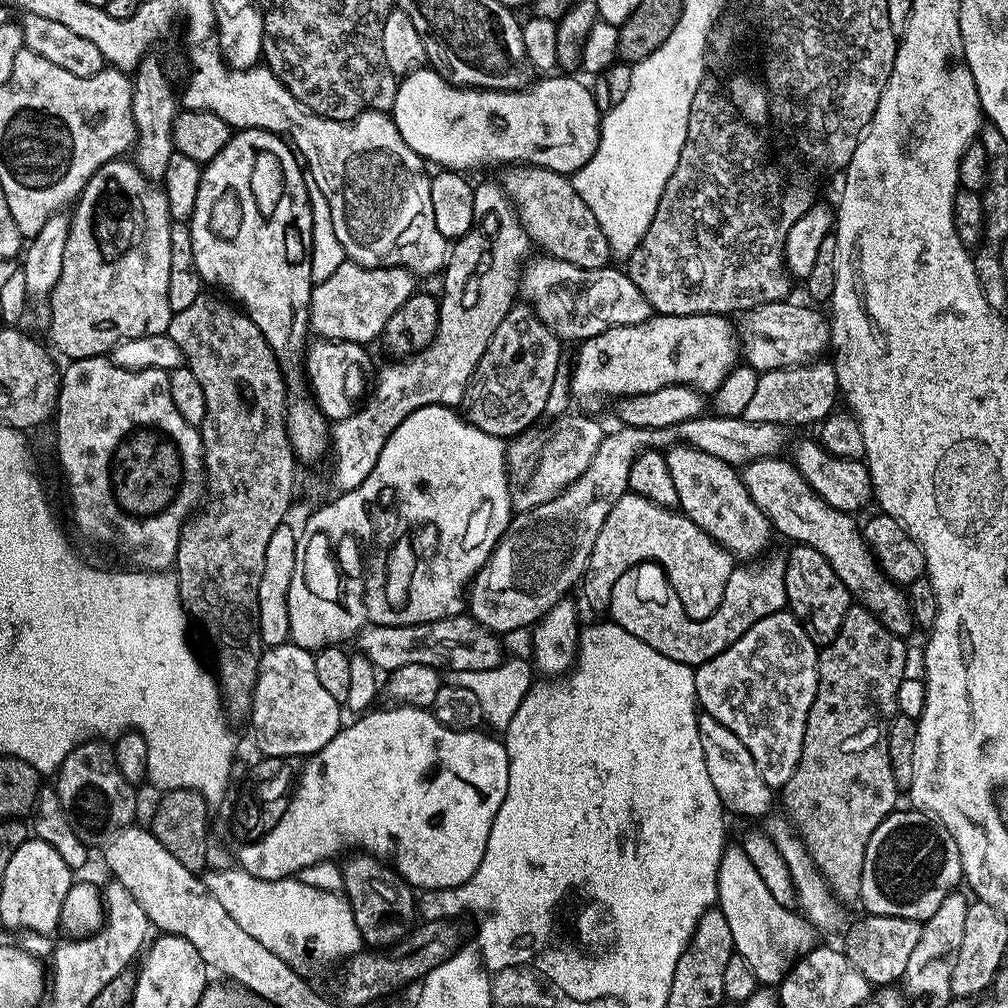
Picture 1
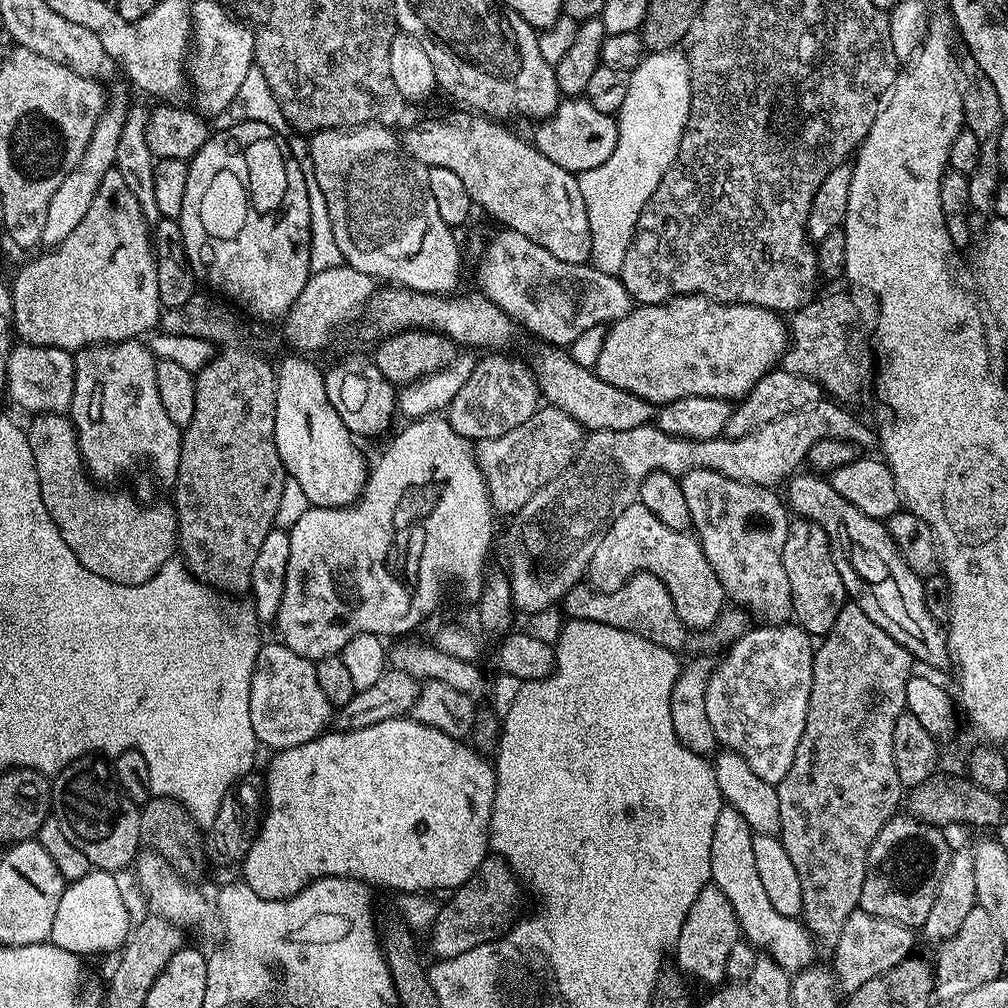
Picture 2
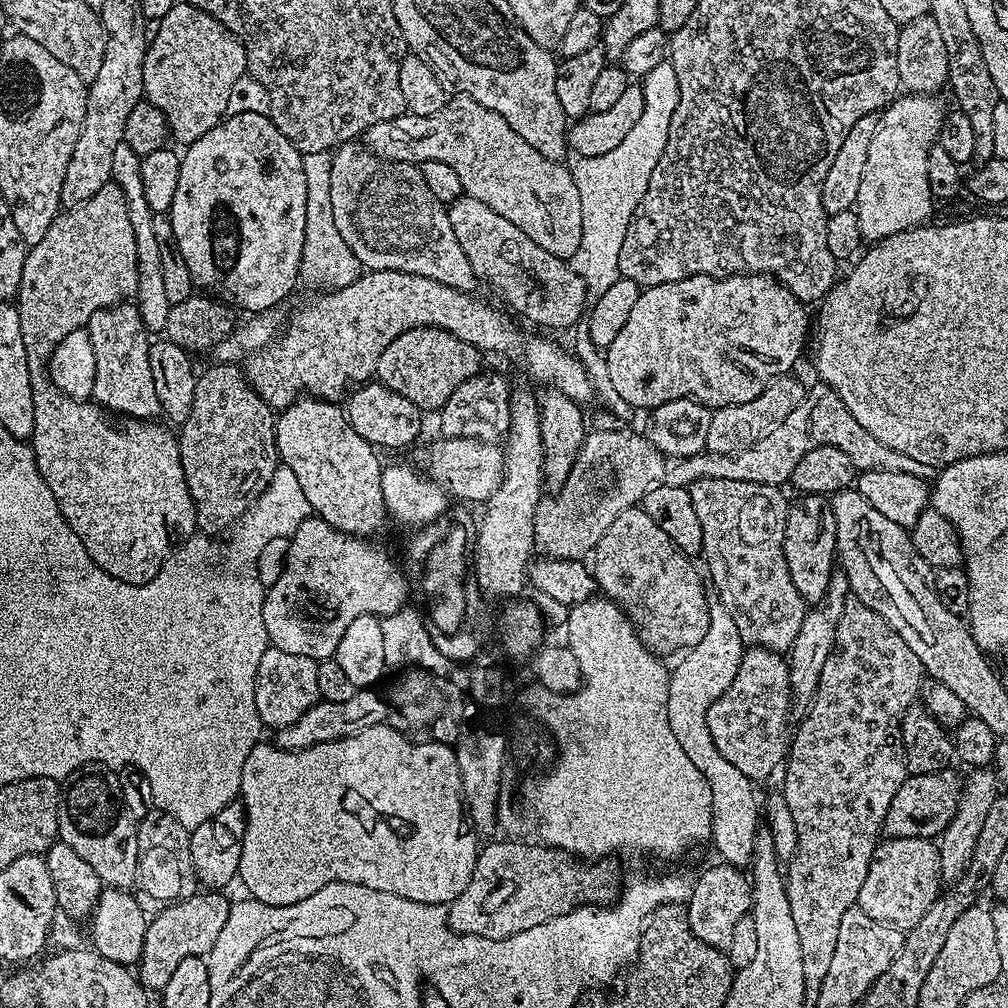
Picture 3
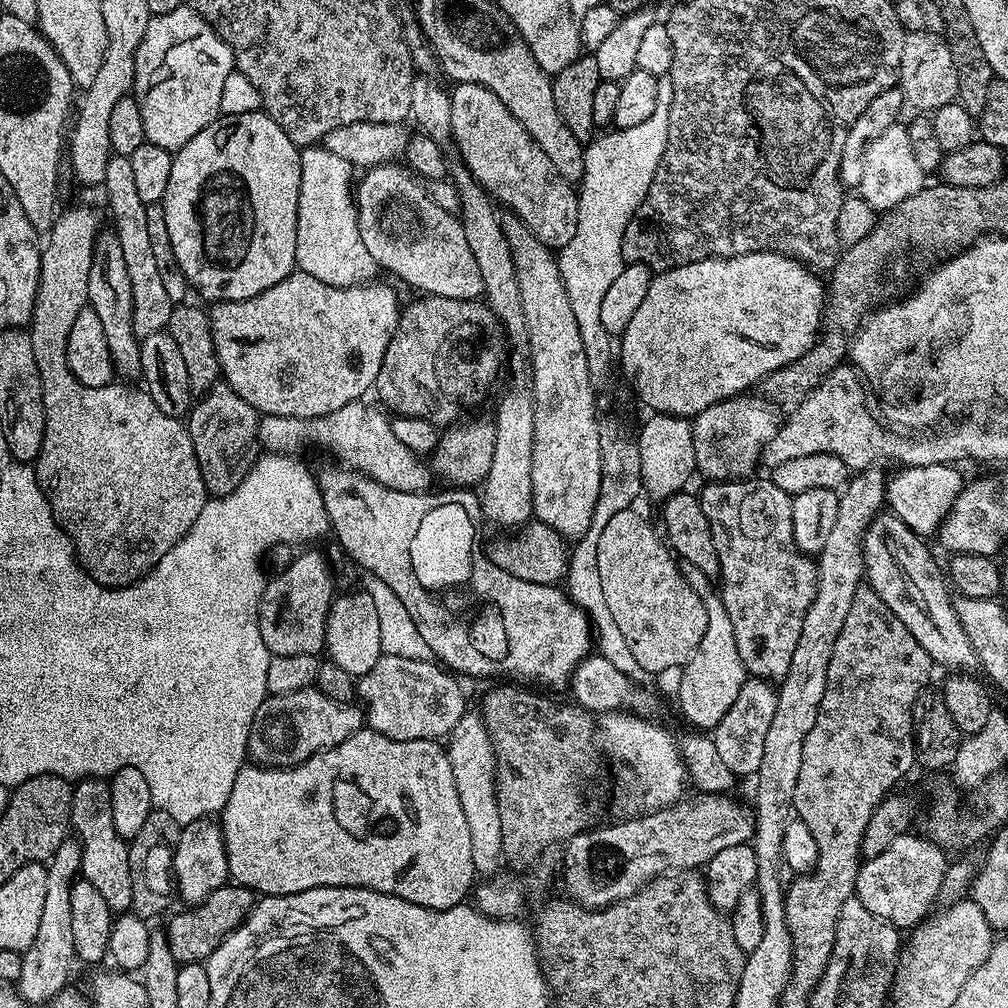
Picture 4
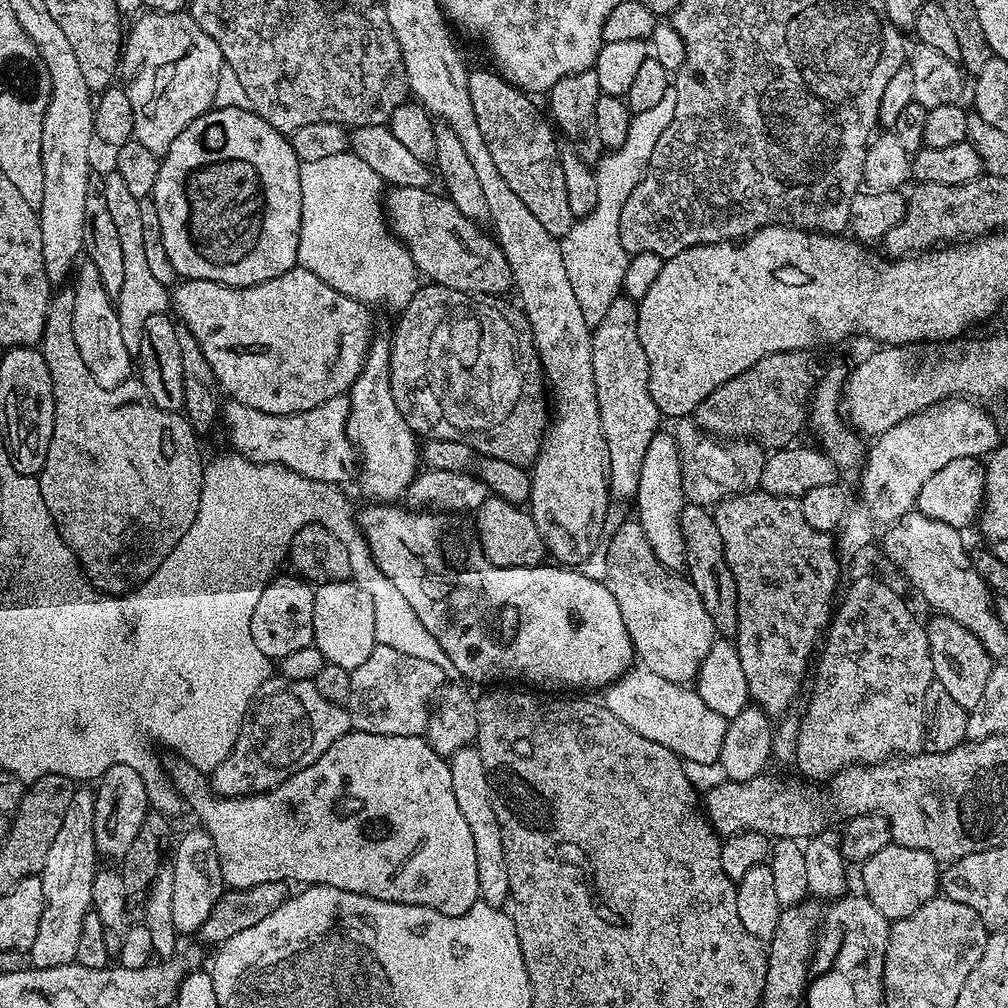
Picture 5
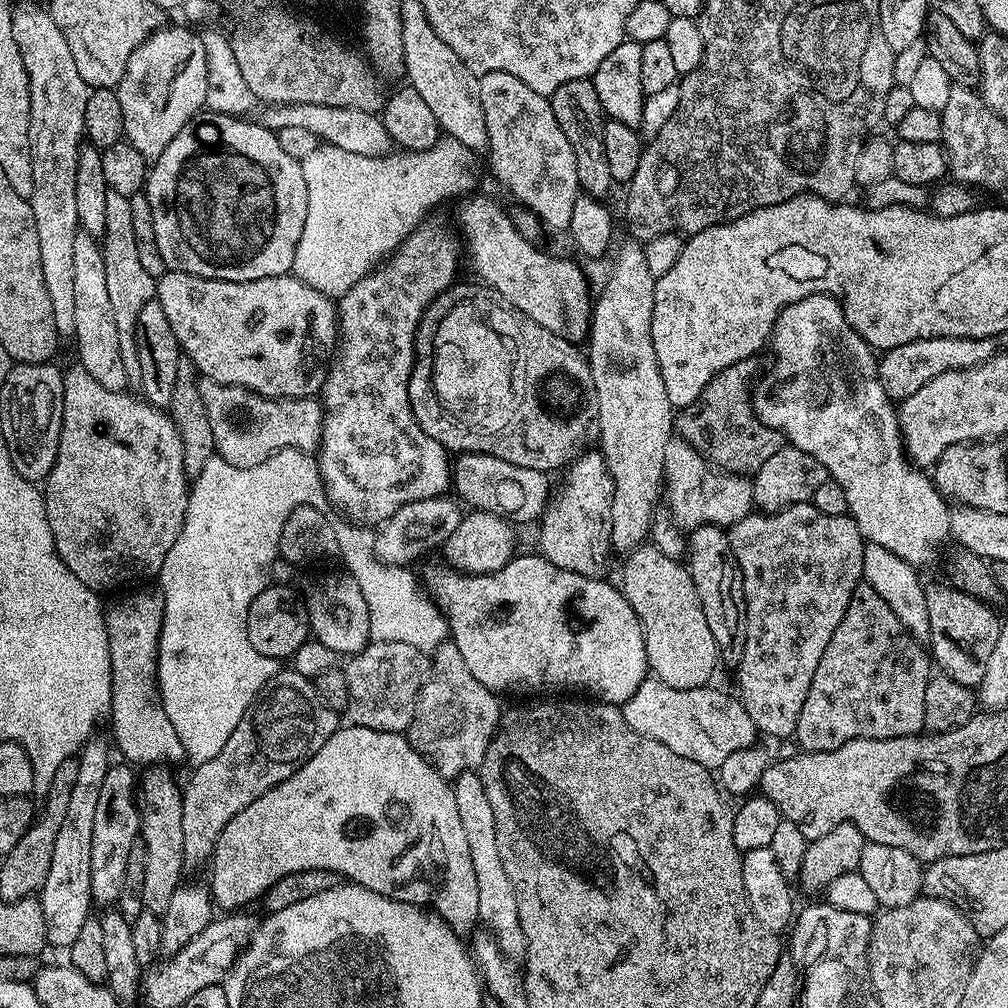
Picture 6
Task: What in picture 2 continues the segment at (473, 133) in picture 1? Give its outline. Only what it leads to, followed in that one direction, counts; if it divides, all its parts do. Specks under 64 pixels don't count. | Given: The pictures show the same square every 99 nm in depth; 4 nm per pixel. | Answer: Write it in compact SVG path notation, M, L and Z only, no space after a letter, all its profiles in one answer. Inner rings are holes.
M564 98L556 107L552 116L539 121L535 125L536 133L530 136L531 143L546 158L558 162L562 170L579 174L586 170L594 170L594 166L602 166L610 154L614 154L614 146L618 140L618 120L613 114L602 114L586 98Z

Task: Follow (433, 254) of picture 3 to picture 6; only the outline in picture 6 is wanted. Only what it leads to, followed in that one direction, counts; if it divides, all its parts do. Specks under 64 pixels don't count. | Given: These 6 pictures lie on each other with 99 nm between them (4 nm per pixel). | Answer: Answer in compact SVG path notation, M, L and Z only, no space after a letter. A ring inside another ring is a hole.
M476 195L461 199L456 212L466 260L476 271L475 279L502 294L522 310L522 314L534 318L538 326L563 334L573 342L583 341L588 334L594 303L593 297L588 297L588 280L583 270L572 260L555 260L539 252L490 197Z

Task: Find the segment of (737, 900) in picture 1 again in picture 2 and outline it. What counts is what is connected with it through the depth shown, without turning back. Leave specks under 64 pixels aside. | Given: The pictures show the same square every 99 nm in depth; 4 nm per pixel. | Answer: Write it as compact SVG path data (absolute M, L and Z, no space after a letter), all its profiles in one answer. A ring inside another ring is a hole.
M721 807L711 838L710 868L713 885L722 890L734 907L741 935L748 943L765 952L769 959L787 972L797 972L809 967L815 960L815 940L798 918L782 916L776 912L761 883L753 855L753 831L736 808Z

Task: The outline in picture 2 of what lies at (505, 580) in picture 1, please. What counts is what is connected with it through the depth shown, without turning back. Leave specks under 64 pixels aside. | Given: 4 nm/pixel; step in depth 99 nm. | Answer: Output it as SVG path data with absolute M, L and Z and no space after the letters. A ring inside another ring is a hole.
M821 398L790 414L779 416L777 420L763 424L761 428L745 436L721 434L705 440L671 436L652 424L644 424L634 430L588 432L574 463L562 470L558 478L546 482L546 486L542 486L538 494L534 494L534 498L530 498L530 502L526 502L526 506L522 506L522 510L511 517L509 524L512 525L504 536L504 552L508 555L506 575L512 591L513 609L544 612L551 604L559 605L564 595L585 579L590 562L594 558L594 550L598 550L598 542L602 542L606 530L612 525L612 520L618 518L622 510L637 503L642 478L646 478L646 474L665 472L679 478L695 468L706 468L743 484L761 484L763 488L772 488L776 483L783 483L791 477L807 461L810 446L814 446L814 442L820 442L822 438L849 440L860 450L875 449L878 444L877 433L871 427L868 429L866 425L859 424L844 408L847 407L841 406L835 399Z

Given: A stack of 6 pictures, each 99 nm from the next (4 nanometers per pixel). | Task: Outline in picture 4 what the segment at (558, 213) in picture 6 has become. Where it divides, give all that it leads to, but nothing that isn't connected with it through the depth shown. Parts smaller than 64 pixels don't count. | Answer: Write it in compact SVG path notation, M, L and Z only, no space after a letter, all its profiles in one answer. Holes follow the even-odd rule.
M474 82L456 84L450 95L450 140L451 143L456 143L461 156L459 159L464 167L470 170L470 174L497 205L505 204L507 211L517 216L547 248L564 248L566 242L574 238L574 230L578 230L577 189L564 180L558 170L554 170L554 162L550 162L550 158L542 154L542 146L538 146L534 138L530 138L526 126L522 126L522 122L518 122L518 118L514 118L514 114L510 114L506 106L502 106L502 100L490 90L486 90L486 86L478 86Z

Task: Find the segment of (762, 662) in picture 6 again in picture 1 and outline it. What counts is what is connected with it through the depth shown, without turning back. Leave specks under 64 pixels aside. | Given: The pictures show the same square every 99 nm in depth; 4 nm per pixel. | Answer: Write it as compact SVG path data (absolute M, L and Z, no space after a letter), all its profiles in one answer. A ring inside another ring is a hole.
M677 442L667 449L666 466L670 468L674 490L678 490L679 511L710 534L710 538L717 540L733 557L748 562L769 547L768 539L774 536L772 523L749 498L733 465L722 462L722 458L714 458L714 454Z

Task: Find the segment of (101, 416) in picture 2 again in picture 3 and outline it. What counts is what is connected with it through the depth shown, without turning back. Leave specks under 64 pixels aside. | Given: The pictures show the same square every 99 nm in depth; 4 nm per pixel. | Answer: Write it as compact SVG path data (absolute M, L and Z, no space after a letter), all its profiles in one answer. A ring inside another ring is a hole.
M124 302L119 306L99 308L87 322L90 346L94 346L94 388L92 400L109 413L121 412L121 417L134 420L152 420L161 415L160 403L154 394L154 378L150 374L150 333L142 322L135 303Z

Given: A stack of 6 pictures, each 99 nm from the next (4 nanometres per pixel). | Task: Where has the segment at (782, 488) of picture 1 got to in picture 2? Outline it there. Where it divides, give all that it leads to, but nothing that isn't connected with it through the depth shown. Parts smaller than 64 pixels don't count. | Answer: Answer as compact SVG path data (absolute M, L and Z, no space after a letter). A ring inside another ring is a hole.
M800 470L787 481L787 486L787 507L797 517L816 520L826 532L826 538L830 538L834 566L838 566L838 578L842 578L847 599L858 605L870 622L886 629L890 638L901 644L919 663L921 660L932 668L949 667L945 625L926 610L923 579L906 566L887 527L881 521L862 514L858 506L850 506L850 502L834 490L831 479L823 475Z

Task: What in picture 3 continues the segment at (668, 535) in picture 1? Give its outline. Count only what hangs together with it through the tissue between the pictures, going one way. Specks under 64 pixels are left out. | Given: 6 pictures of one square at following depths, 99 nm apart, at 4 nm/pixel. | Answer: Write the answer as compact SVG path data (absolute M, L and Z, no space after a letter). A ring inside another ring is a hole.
M637 506L618 514L610 530L602 534L590 560L590 571L596 577L597 589L620 605L644 647L665 654L692 649L705 637L710 596L704 593L692 564L690 557L670 542L666 530Z

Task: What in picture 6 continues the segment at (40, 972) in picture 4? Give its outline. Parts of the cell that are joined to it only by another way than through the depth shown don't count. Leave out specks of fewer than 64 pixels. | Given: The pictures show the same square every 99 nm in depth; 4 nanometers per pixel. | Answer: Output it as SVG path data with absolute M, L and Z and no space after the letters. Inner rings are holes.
M93 738L79 753L78 778L74 781L74 790L70 790L70 806L66 806L66 818L62 818L58 839L54 842L50 874L38 893L42 914L46 918L48 944L60 950L67 950L74 938L78 938L82 926L90 919L91 912L88 911L94 908L90 890L90 838L94 838L94 814L98 810L98 797L102 795L102 781L110 767L110 744L105 740Z

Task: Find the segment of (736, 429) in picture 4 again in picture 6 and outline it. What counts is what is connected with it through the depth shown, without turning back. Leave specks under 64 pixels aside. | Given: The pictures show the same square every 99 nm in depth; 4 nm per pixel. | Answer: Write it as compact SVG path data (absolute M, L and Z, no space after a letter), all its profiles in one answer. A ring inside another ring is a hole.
M678 434L673 435L670 442L666 442L662 488L666 498L668 494L667 511L684 530L703 524L731 526L754 511L751 479L744 474L721 472Z

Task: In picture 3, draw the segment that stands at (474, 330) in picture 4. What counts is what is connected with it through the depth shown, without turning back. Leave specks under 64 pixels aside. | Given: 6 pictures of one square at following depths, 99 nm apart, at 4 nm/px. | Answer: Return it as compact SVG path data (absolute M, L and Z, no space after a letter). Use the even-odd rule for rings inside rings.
M411 328L406 330L406 334L398 334L398 338L382 350L375 379L394 394L410 398L410 402L422 410L439 410L443 408L446 398L462 386L462 382L478 375L482 368L480 359L480 349L470 342L462 342L462 338L454 338L454 334L444 328Z

